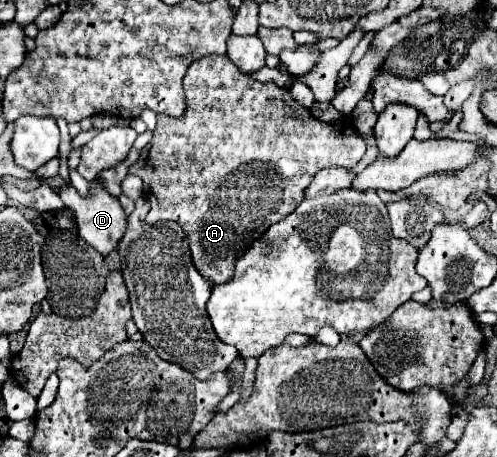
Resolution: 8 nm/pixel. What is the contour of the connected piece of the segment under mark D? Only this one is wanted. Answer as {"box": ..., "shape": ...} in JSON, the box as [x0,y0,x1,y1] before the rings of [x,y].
{"box":[60,185,128,255],"shape":[[[94,185],[94,197],[90,197],[90,199],[82,199],[74,187],[60,187],[60,197],[62,197],[65,208],[74,211],[76,223],[80,229],[80,237],[88,245],[92,245],[96,251],[100,251],[102,255],[110,255],[126,233],[128,215],[124,213],[120,201],[116,197],[112,197],[104,187],[98,187],[98,185]]]}

